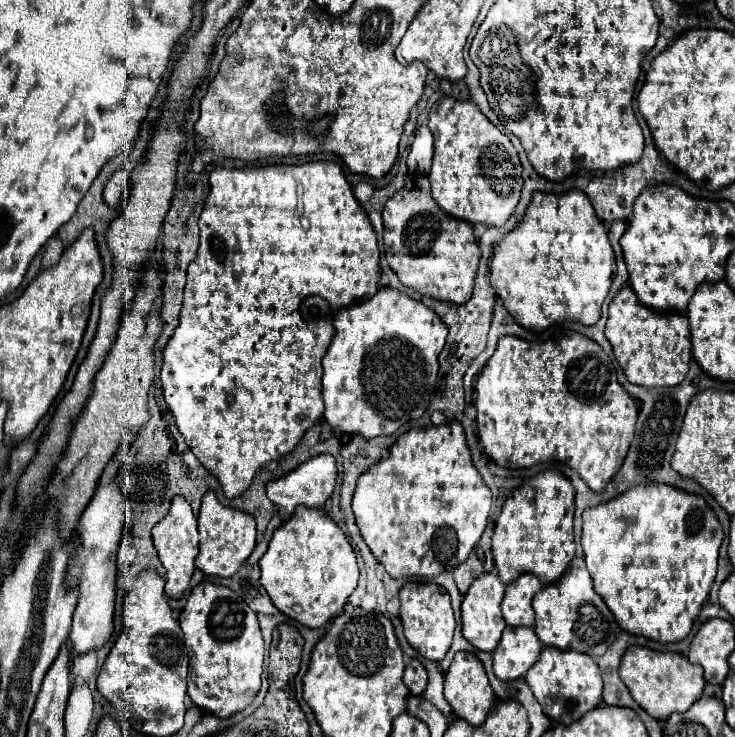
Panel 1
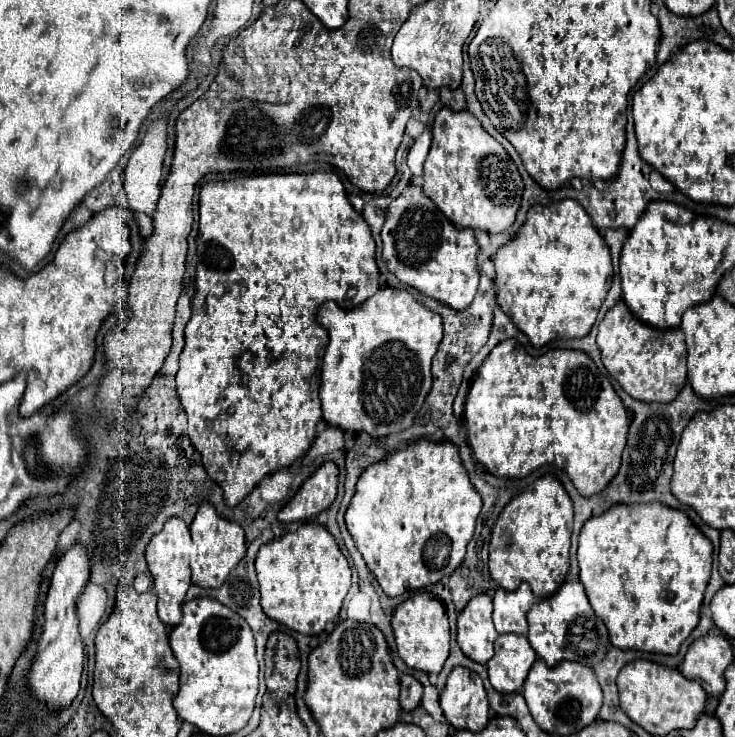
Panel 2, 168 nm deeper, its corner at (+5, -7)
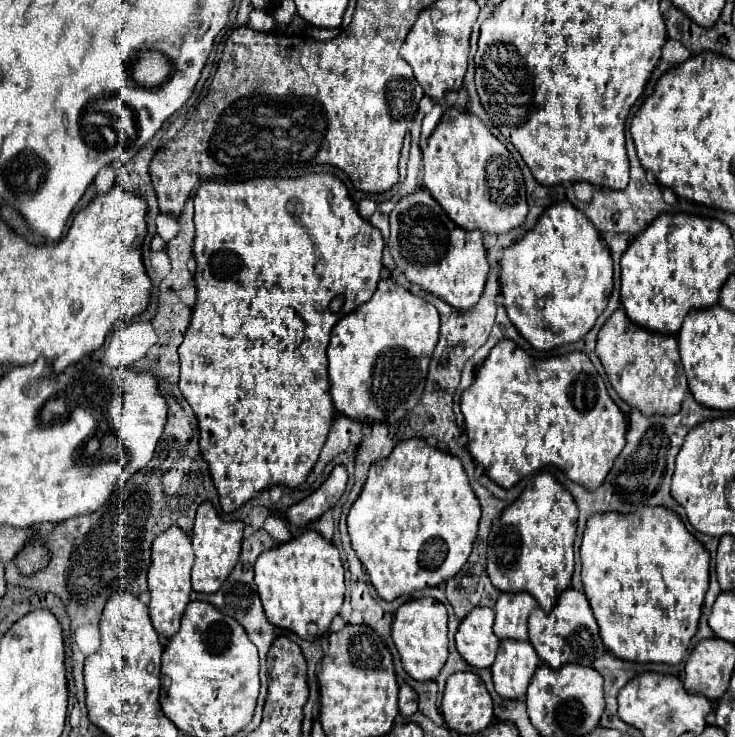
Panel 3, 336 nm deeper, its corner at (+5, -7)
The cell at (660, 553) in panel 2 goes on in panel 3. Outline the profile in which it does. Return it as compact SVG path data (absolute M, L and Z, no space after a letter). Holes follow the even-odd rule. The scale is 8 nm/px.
M644 506L639 513L629 513L629 515L621 515L621 513L597 513L589 517L589 523L585 525L585 535L583 535L583 543L581 543L581 579L585 585L585 595L589 599L589 603L593 605L593 613L595 619L599 623L601 629L601 639L605 643L605 647L609 651L613 651L619 659L633 659L639 663L679 663L689 647L691 637L697 631L699 625L699 617L701 617L701 605L703 605L703 597L707 593L707 585L709 585L709 551L685 529L683 521L679 519L677 513L669 511L663 506Z

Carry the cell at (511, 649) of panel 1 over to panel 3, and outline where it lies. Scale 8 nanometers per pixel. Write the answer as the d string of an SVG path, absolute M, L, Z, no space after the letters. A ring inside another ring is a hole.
M501 641L497 659L491 665L495 691L505 699L525 699L529 679L539 665L539 657L529 641Z

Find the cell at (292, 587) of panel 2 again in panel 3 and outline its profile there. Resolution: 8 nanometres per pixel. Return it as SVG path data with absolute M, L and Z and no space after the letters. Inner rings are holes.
M305 531L257 557L255 583L269 623L313 641L329 631L331 619L341 609L345 595L345 569L339 549L331 541L317 531ZM311 623L317 627L317 633L309 631Z

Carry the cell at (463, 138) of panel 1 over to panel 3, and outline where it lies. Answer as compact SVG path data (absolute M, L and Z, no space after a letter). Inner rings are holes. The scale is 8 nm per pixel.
M445 109L423 151L423 185L461 229L507 233L527 217L525 183L507 147L469 111Z

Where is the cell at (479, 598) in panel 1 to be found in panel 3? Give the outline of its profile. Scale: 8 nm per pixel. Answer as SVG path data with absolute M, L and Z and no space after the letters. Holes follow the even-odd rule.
M477 607L461 621L455 633L457 651L473 667L491 667L495 661L499 639L493 633L493 619L493 609Z

